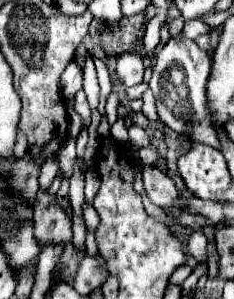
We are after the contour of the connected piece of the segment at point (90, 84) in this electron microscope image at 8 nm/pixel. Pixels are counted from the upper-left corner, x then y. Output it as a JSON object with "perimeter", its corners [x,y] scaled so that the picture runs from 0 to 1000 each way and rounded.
{"perimeter":[[[402,261],[359,268],[359,308],[368,308],[368,321],[376,321],[385,361],[410,368],[410,361],[419,361],[419,274],[410,274]]]}

